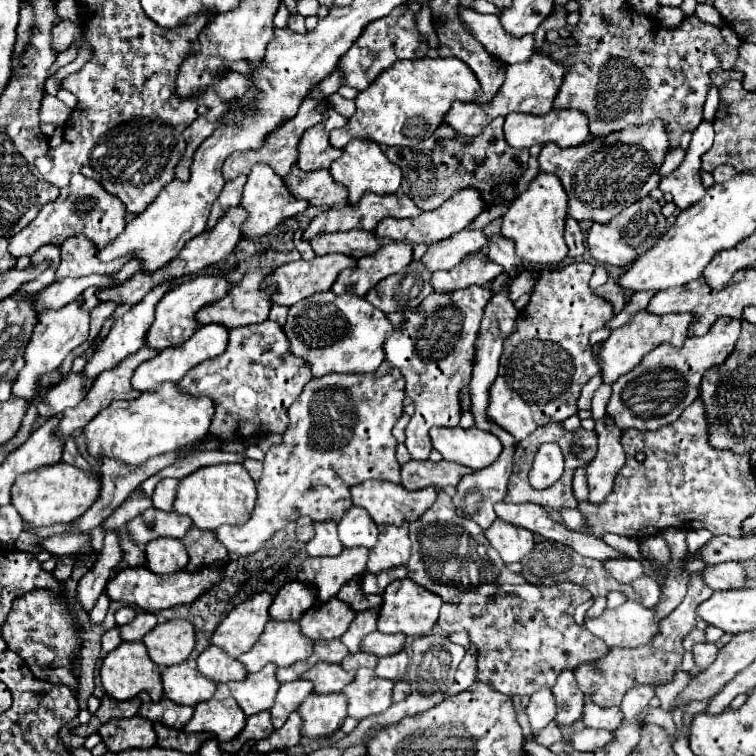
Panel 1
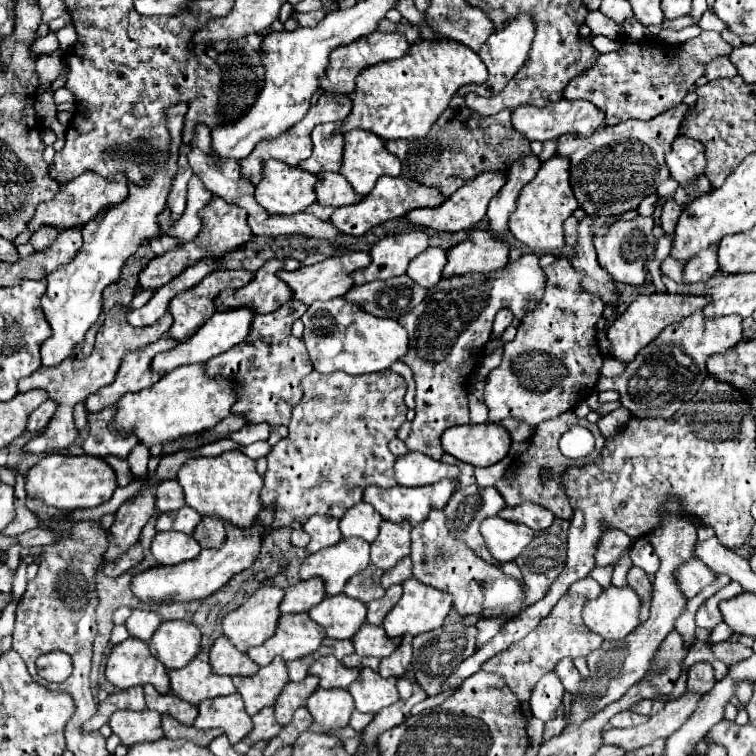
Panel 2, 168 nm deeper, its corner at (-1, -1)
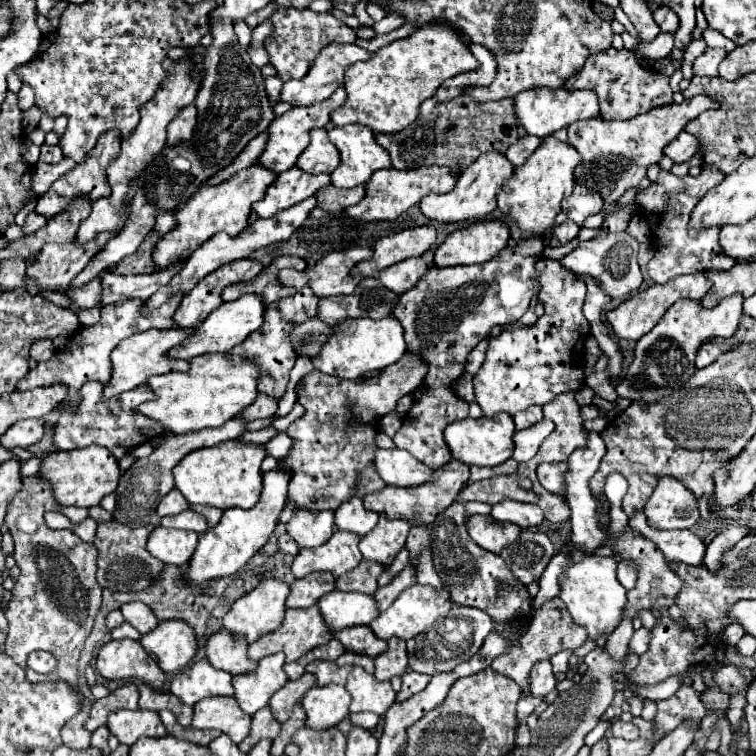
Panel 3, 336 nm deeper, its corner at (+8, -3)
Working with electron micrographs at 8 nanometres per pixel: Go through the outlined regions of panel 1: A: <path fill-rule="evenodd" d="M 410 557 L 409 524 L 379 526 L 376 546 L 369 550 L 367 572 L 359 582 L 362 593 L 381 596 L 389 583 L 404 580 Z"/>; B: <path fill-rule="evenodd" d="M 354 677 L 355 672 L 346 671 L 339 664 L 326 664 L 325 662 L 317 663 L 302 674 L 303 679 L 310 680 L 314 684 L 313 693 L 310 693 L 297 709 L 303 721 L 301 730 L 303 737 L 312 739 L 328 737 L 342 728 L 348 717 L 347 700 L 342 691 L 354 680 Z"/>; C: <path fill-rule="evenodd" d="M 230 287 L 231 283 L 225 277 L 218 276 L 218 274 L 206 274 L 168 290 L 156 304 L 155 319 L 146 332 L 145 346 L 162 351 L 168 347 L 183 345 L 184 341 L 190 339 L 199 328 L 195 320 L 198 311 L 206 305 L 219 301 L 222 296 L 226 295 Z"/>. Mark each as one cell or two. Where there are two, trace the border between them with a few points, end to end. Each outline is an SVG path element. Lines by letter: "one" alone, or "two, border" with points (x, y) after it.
A: two, border (406, 566), (396, 566), (381, 570), (375, 574), (367, 572)
B: two, border (341, 692), (327, 693), (313, 693)
C: one

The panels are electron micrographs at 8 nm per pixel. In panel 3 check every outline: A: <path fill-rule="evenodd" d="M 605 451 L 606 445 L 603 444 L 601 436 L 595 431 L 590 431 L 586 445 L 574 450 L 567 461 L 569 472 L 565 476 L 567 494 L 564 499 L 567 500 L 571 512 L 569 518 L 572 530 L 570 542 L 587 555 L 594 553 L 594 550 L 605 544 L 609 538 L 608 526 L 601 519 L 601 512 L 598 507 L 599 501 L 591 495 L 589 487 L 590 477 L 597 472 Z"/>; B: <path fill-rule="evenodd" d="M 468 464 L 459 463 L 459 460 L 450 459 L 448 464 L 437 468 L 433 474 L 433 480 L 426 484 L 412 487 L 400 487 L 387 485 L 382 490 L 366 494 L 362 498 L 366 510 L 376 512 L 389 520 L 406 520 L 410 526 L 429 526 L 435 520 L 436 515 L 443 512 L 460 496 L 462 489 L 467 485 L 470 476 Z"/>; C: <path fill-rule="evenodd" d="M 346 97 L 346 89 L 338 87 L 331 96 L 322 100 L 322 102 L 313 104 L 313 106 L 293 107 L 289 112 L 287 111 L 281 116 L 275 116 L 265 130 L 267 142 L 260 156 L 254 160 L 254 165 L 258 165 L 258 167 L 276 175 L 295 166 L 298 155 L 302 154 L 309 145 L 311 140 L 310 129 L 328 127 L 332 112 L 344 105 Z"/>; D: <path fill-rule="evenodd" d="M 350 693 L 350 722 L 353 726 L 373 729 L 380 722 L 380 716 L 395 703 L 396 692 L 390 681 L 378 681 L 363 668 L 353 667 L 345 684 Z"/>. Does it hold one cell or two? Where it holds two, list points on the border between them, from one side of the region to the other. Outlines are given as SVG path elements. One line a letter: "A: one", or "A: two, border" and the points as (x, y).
A: one
B: one
C: one
D: two, border (349, 713), (371, 711), (379, 717)

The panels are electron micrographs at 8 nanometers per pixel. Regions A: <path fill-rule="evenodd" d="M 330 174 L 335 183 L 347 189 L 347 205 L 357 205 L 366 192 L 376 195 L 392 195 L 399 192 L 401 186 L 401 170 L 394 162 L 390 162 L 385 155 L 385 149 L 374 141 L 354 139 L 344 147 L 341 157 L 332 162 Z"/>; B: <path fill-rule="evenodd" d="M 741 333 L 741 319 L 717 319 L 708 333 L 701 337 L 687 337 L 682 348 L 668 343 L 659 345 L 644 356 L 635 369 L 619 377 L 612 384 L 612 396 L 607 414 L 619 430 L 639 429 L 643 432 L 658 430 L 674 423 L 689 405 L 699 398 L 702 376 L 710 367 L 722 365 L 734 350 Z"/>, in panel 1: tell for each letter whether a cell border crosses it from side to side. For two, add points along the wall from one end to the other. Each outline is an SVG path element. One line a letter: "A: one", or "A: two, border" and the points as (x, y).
A: one
B: one

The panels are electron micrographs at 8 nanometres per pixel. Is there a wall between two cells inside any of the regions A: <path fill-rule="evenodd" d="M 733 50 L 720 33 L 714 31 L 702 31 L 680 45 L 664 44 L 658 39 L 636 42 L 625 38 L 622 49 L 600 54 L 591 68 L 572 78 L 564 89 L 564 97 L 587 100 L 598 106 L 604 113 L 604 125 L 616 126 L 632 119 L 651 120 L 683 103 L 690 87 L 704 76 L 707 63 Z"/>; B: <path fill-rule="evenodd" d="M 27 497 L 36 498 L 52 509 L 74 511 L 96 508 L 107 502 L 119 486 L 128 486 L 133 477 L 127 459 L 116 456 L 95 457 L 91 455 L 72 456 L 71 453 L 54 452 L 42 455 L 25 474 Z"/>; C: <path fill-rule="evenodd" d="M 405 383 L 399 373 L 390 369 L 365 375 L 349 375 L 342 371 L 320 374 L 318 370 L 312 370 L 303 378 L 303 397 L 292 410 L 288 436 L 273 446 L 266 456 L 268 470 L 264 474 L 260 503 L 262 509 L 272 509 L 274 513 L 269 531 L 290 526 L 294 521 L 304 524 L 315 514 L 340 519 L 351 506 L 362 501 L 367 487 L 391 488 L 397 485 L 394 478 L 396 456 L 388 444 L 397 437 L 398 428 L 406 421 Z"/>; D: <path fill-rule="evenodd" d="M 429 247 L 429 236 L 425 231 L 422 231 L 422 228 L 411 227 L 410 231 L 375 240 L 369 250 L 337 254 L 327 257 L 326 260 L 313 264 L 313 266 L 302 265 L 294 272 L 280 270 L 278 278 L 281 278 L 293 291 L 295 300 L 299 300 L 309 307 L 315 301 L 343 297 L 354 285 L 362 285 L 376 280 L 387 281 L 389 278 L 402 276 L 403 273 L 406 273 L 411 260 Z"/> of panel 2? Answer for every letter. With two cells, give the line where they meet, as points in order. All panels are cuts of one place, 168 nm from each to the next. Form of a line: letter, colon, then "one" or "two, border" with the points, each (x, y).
A: one
B: two, border (104, 457), (114, 471), (118, 485)
C: one
D: two, border (369, 250), (370, 262), (364, 267), (355, 269), (350, 274), (354, 284)

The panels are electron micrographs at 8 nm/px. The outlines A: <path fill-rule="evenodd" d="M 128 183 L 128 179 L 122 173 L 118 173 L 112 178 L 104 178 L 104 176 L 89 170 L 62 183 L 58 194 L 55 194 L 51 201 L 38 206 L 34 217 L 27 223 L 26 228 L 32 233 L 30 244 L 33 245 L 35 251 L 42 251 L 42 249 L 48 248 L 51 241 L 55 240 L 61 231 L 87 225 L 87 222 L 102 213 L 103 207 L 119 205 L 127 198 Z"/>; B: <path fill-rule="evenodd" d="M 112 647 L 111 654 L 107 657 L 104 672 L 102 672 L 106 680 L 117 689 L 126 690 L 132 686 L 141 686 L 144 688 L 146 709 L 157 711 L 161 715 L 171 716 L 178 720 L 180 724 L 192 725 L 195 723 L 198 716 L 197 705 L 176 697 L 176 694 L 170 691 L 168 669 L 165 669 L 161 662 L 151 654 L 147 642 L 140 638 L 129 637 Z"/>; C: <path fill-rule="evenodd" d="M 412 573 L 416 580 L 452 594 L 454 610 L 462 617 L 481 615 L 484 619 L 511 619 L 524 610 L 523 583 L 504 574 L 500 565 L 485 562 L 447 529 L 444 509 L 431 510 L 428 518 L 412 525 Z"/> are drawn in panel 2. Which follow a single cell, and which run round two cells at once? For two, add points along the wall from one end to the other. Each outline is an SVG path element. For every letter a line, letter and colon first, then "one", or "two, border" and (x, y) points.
A: two, border (60, 231), (46, 224), (32, 233)
B: two, border (142, 687), (146, 683), (150, 683), (160, 693), (170, 691)
C: one

